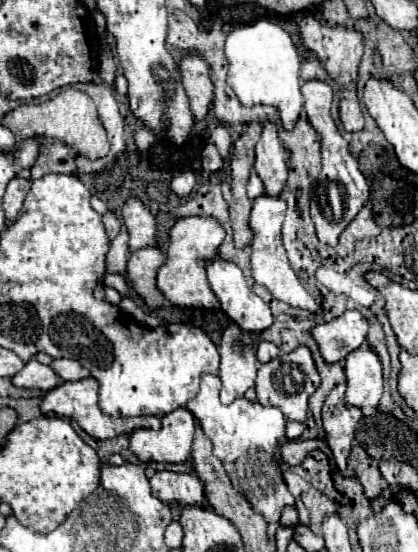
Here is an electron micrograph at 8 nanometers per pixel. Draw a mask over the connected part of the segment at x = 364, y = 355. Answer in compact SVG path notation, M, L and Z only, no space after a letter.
M364 345L346 357L346 405L376 407L382 397L382 365L376 353Z

